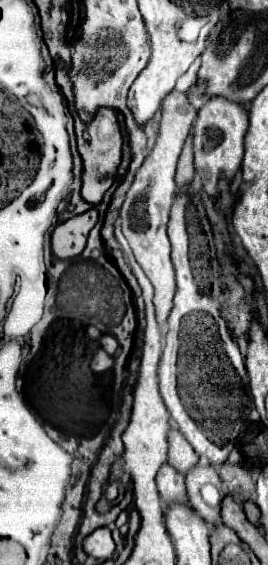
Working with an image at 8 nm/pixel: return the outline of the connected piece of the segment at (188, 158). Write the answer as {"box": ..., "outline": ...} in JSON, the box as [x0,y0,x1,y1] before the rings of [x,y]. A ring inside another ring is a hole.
{"box":[175,133,195,185],"outline":[[[189,133],[187,141],[183,143],[183,151],[177,163],[177,175],[175,181],[177,185],[183,185],[195,177],[195,165],[193,165],[193,133]]]}

